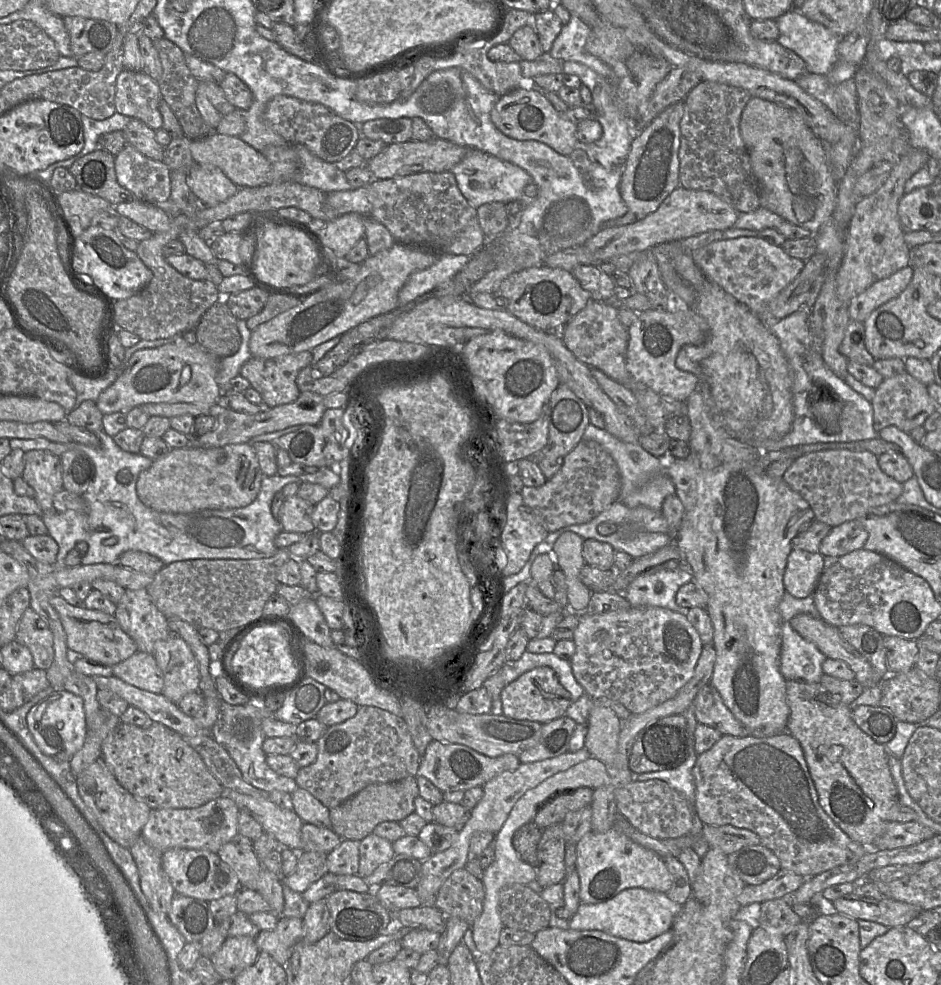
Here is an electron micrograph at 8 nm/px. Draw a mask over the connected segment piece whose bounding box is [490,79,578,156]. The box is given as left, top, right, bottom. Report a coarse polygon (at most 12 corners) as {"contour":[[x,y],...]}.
{"contour":[[533,79],[501,96],[490,115],[512,139],[565,156],[577,121],[556,111]]}

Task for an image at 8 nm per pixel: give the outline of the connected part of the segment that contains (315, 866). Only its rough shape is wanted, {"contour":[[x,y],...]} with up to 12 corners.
{"contour":[[299,851],[281,881],[303,893],[328,873],[327,854]]}

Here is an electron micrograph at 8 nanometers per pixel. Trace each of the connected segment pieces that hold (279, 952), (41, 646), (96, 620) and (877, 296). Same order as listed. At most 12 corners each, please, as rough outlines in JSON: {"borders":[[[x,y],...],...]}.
{"borders":[[[279,917],[255,937],[259,952],[285,965],[303,938],[303,919]],[[28,607],[15,640],[26,646],[36,668],[54,660],[54,638]],[[57,593],[69,649],[110,666],[138,651],[114,615]],[[906,266],[855,296],[850,319],[863,323],[910,283]]]}

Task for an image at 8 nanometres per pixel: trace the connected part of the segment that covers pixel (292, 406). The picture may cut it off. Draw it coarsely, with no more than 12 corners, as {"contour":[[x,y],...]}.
{"contour":[[300,392],[291,403],[246,414],[212,413],[214,429],[191,447],[249,443],[290,426],[317,424],[324,396]]}

